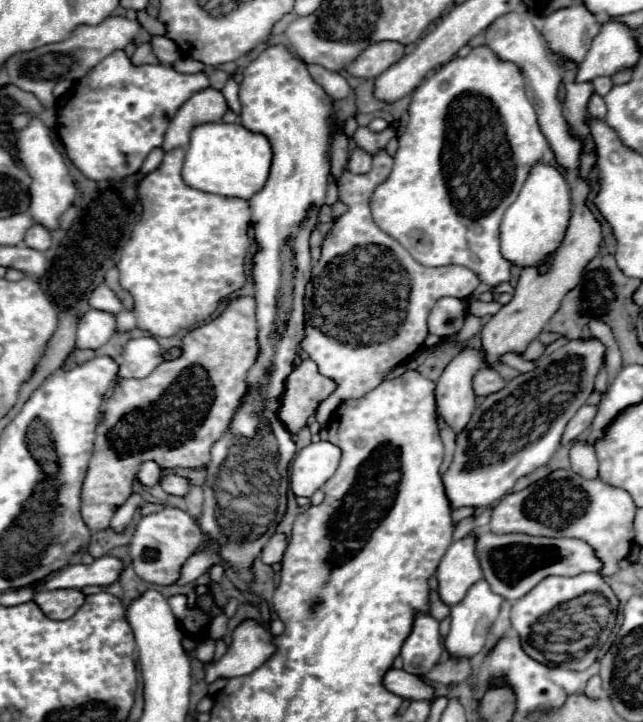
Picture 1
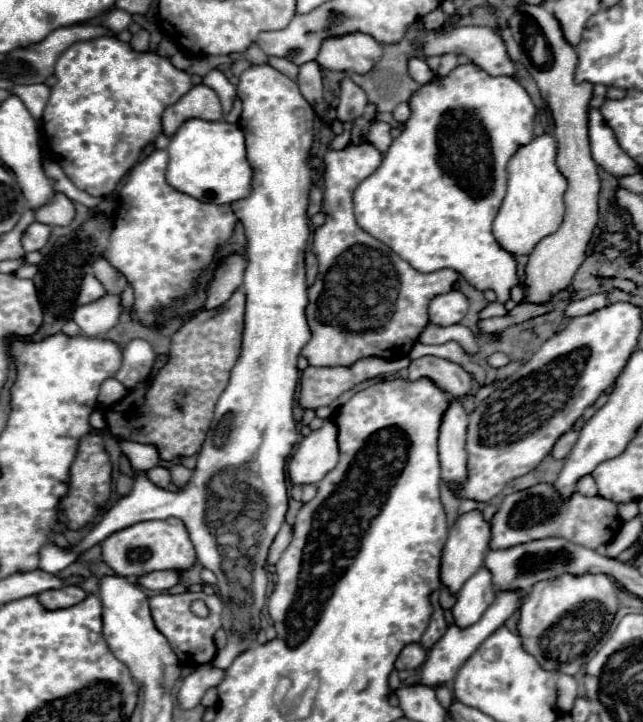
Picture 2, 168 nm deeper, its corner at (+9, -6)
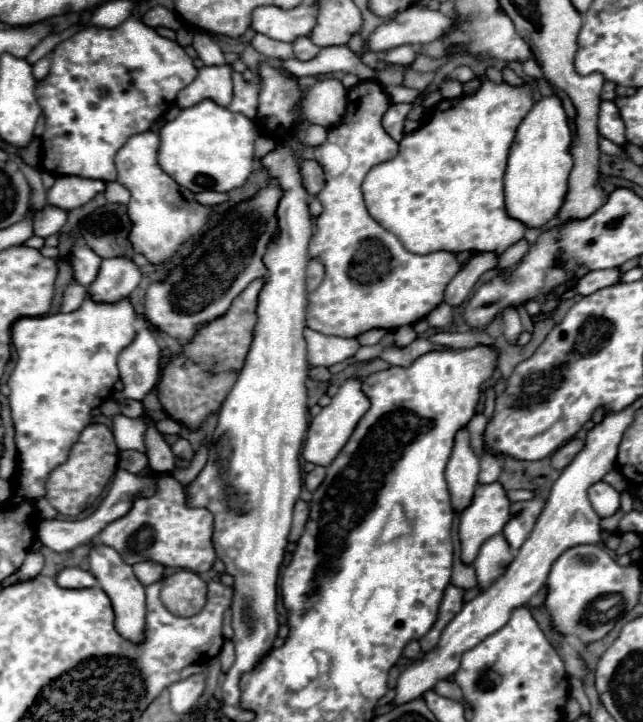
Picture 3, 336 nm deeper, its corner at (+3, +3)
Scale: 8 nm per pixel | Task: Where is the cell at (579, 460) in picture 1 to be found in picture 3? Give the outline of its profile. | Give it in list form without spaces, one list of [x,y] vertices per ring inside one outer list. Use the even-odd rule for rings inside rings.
[[[602,480],[596,482],[594,486],[590,486],[588,498],[590,498],[592,508],[596,510],[596,514],[600,518],[612,516],[618,510],[618,506],[620,506],[620,494],[610,484],[606,484]]]

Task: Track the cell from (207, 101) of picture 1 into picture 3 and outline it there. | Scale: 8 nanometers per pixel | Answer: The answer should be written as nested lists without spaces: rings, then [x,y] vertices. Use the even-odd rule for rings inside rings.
[[[202,66],[192,84],[182,88],[176,96],[176,106],[184,110],[186,106],[194,106],[194,102],[202,102],[202,98],[210,98],[218,102],[218,106],[230,106],[232,102],[232,66]]]

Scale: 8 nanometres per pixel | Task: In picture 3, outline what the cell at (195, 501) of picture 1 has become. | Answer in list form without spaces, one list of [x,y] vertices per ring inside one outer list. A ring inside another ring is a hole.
[[[182,438],[172,446],[172,452],[174,452],[178,458],[182,458],[182,460],[192,460],[192,458],[194,458],[194,450],[192,450],[190,442],[188,442],[188,440],[182,440]]]

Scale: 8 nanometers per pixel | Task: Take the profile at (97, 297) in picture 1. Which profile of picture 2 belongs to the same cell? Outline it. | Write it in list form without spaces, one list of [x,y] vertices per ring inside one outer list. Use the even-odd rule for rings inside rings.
[[[86,273],[82,279],[82,289],[78,293],[78,305],[90,303],[92,299],[100,299],[100,295],[104,295],[102,283],[92,273]]]

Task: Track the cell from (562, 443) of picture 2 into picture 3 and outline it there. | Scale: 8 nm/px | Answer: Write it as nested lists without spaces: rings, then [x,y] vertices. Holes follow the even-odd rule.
[[[578,438],[568,440],[568,444],[564,444],[562,448],[558,448],[558,450],[554,452],[554,456],[552,456],[552,466],[554,466],[556,470],[562,470],[562,468],[568,466],[570,460],[582,450],[582,446],[584,446],[584,442],[578,440]]]

